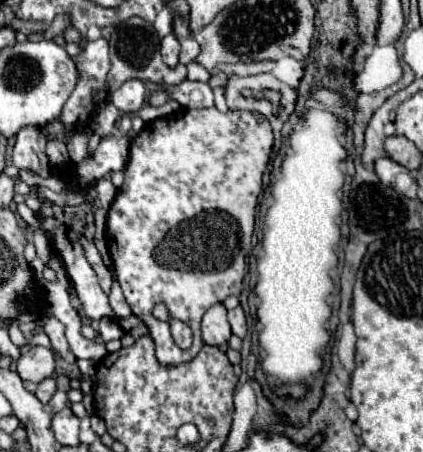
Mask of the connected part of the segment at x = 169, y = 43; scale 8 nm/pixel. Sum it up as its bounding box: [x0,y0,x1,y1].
[160,34,180,68]

